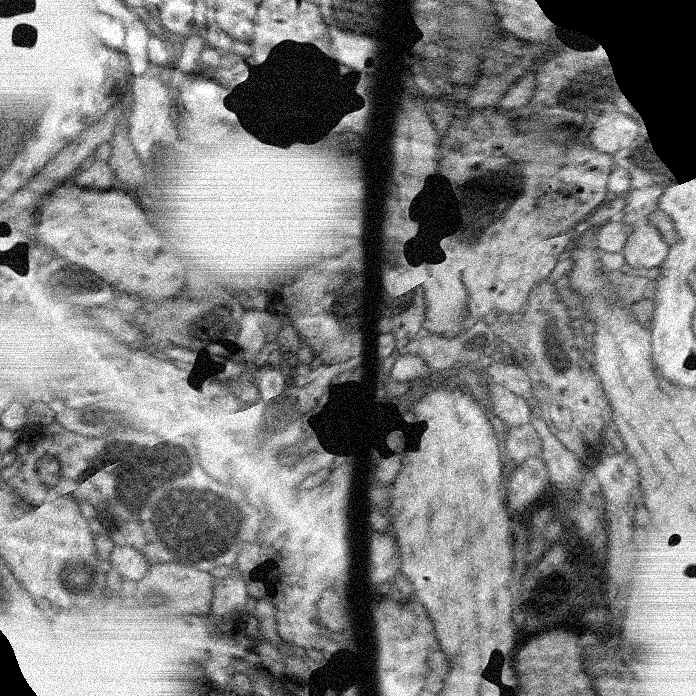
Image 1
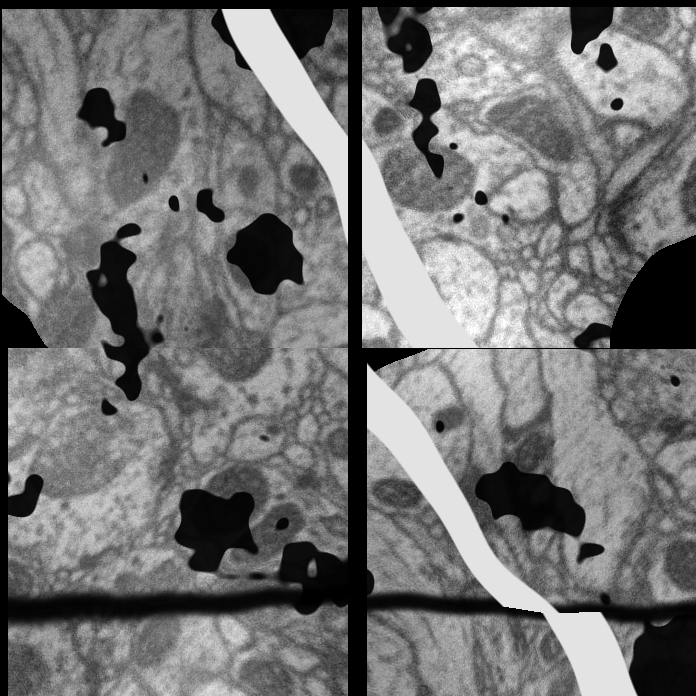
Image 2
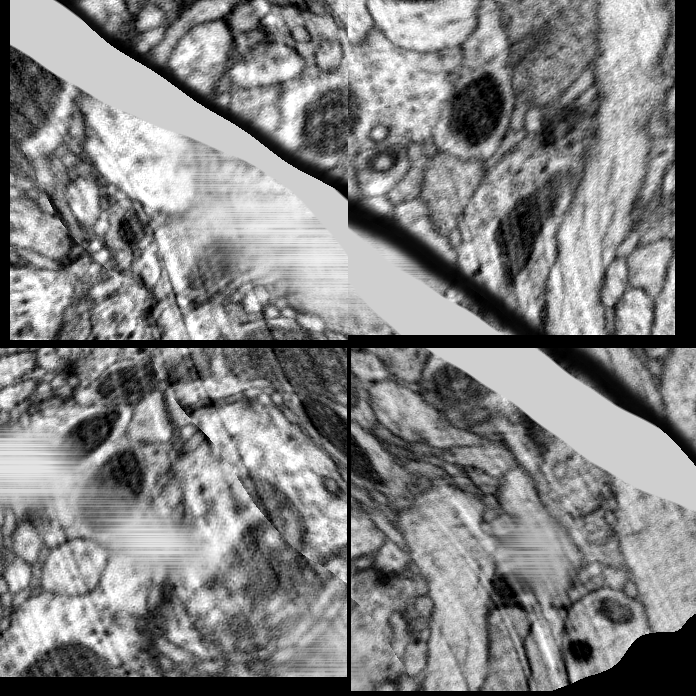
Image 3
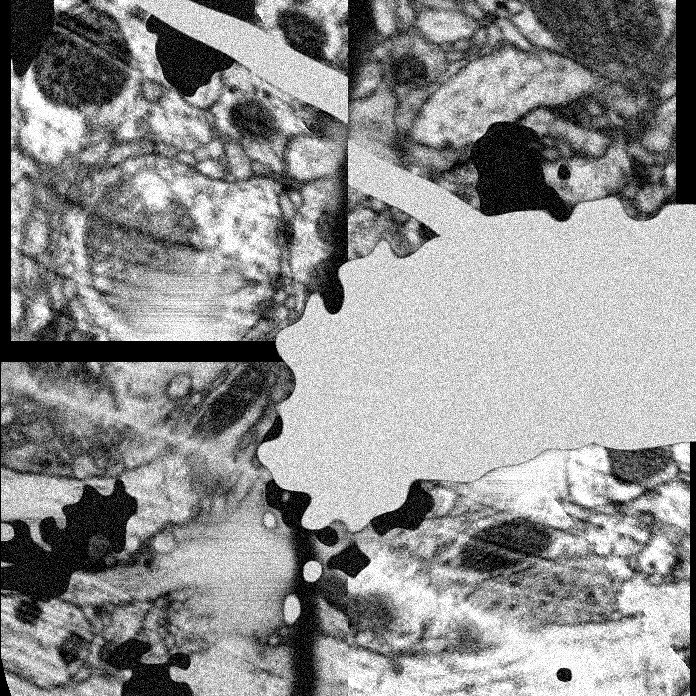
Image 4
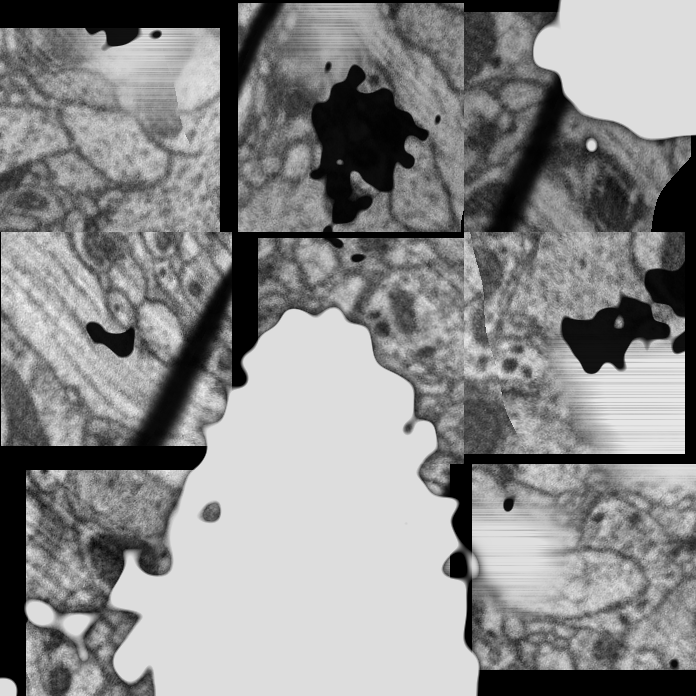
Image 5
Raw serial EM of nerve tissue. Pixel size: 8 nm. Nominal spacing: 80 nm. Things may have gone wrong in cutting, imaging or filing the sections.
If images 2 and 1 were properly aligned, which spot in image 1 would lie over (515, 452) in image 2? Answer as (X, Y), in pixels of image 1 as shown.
(566, 609)

